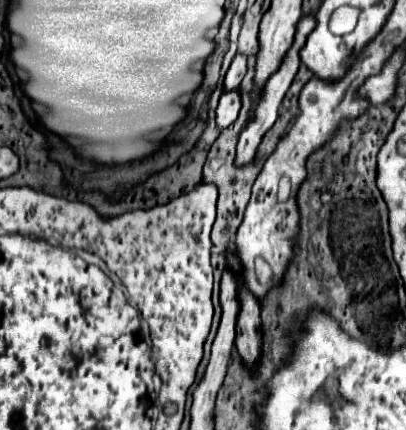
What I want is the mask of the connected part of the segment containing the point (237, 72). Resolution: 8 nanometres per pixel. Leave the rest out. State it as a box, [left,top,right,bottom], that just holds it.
[224,55,246,93]

